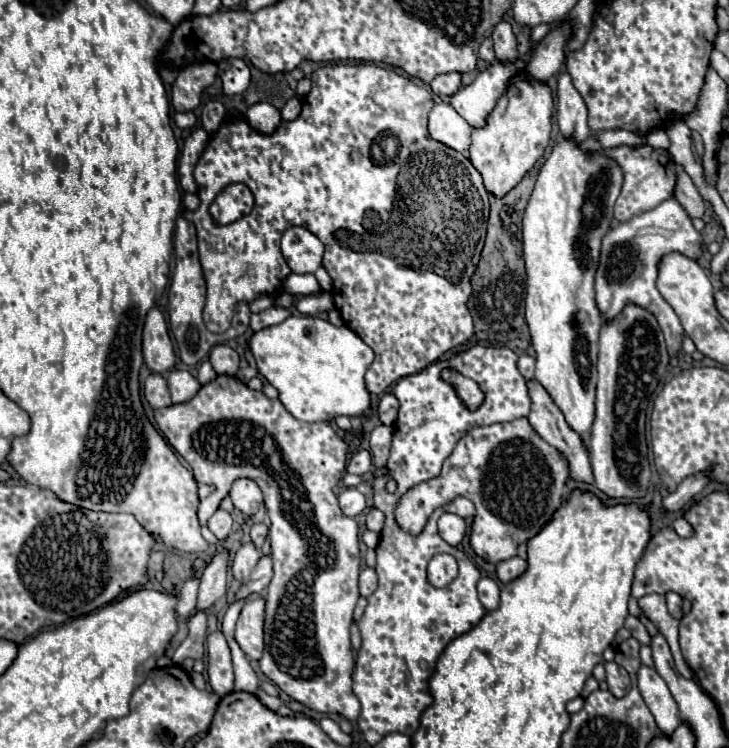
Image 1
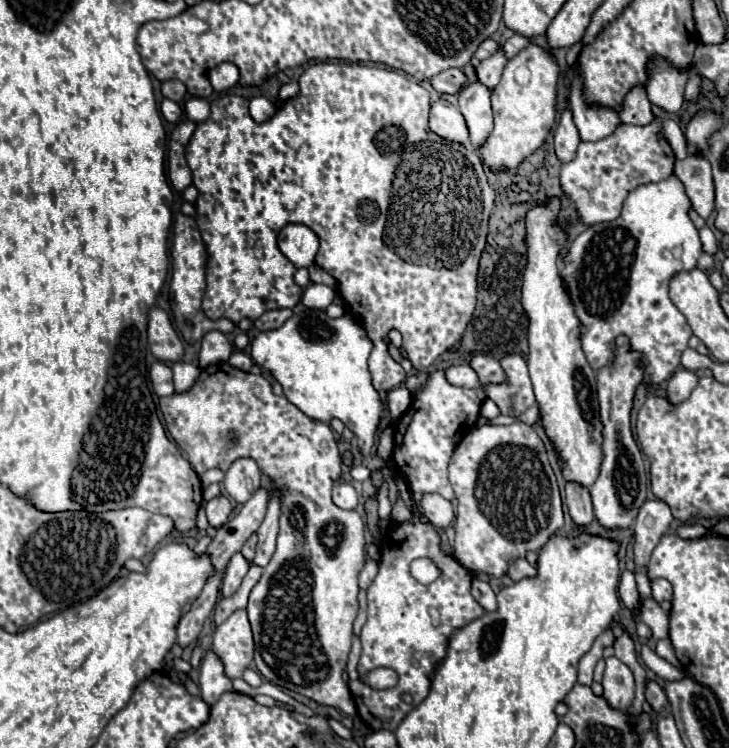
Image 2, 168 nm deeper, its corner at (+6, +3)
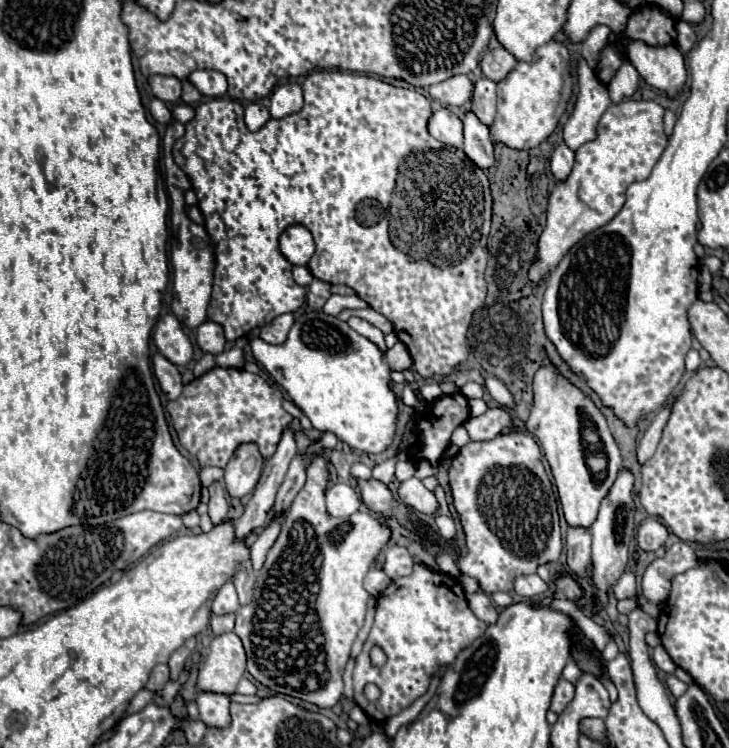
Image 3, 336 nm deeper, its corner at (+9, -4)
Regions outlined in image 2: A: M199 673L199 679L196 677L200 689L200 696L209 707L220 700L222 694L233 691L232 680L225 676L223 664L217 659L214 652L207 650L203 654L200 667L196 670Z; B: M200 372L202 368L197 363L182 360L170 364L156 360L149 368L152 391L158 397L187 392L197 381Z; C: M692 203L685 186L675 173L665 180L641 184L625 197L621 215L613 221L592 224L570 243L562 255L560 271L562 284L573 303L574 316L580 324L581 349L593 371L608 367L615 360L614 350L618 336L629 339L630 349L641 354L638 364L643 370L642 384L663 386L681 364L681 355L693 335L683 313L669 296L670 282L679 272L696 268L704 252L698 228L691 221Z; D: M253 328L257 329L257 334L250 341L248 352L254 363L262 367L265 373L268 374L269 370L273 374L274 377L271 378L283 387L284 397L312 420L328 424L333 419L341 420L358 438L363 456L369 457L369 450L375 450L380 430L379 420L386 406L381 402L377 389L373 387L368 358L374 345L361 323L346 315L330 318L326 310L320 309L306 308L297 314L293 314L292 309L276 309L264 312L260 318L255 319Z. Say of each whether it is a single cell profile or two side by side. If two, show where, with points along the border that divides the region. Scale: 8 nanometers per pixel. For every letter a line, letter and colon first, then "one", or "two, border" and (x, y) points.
A: one
B: two, border (171, 364), (172, 381), (175, 391)
C: one
D: two, border (293, 315), (274, 329), (259, 330), (257, 332)

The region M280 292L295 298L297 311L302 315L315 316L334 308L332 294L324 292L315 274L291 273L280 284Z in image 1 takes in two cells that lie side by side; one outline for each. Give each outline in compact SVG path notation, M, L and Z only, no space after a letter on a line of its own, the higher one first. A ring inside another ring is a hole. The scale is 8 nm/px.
M291 273L280 284L280 292L288 293L288 295L292 295L296 299L307 295L323 293L324 289L319 285L315 274Z
M330 292L307 295L295 299L297 311L302 315L315 316L317 313L325 313L334 308L332 294Z

